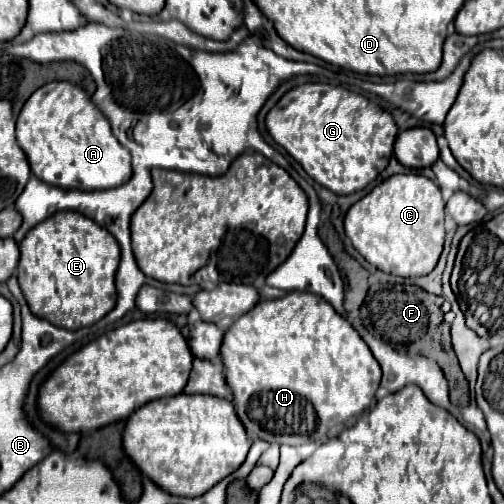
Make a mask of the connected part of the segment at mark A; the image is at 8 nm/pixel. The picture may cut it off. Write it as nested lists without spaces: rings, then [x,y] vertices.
[[[68,81],[46,83],[30,95],[16,119],[16,139],[26,153],[32,175],[60,189],[112,189],[126,183],[132,175],[130,153],[114,137],[108,119],[100,113],[96,105],[92,105],[90,97],[78,85],[72,85]]]

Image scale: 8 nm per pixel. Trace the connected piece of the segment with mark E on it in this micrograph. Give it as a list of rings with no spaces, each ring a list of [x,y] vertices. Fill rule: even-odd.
[[[76,211],[54,213],[44,219],[32,231],[26,233],[20,243],[20,261],[18,261],[18,283],[26,297],[28,307],[40,319],[50,321],[56,327],[64,329],[82,329],[100,321],[116,305],[116,285],[114,275],[120,261],[120,247],[108,229],[96,225],[92,219]]]

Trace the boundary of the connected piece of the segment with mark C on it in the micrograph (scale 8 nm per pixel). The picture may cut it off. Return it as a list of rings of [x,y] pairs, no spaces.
[[[392,175],[348,209],[344,233],[376,269],[398,277],[428,275],[436,267],[444,245],[444,199],[428,177]]]

